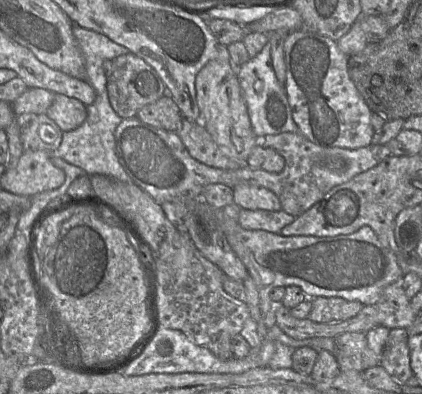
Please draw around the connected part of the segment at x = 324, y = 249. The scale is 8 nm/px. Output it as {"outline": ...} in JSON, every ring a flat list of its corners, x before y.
{"outline":[[178,197,174,199,173,201,170,201,169,203,163,203,161,204,162,208,164,209,167,217,178,226,182,227,182,222,184,218,188,214,196,214,200,218,215,218,215,223,218,225,218,227,223,232,228,244,232,248,232,250,235,252,235,254,239,257,239,259,242,261,246,269,248,270,249,275,252,277,252,279,255,282,255,285,258,289,259,298,260,298,260,309,262,314,262,321,267,329,272,328,274,325,276,325,276,305,273,303,273,301,270,298,270,293,275,287,288,287,288,286,297,286,299,287,308,298,313,299,316,297,341,297,348,301,358,301,365,305,376,305,376,303,379,301,382,292,384,289,393,283,400,283,400,280,403,277,403,272,398,264,397,261,397,254,392,252,390,249,388,249,377,237,375,232,372,230,372,228,368,226,361,227,359,230,357,230,354,233,348,234,348,235,338,235,338,236,332,236,332,237,315,237,315,236,288,236,284,237,281,236,279,233,274,234,270,233,264,230,245,230,243,229,240,224,233,220,232,218,228,217,222,209,216,209,212,206,210,206,202,197]]}

